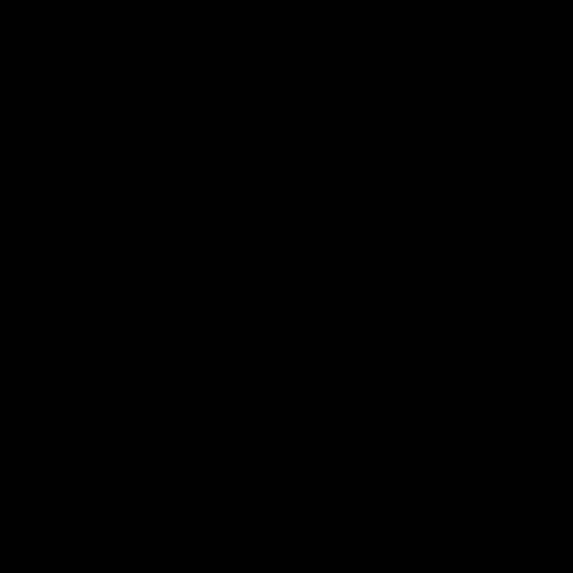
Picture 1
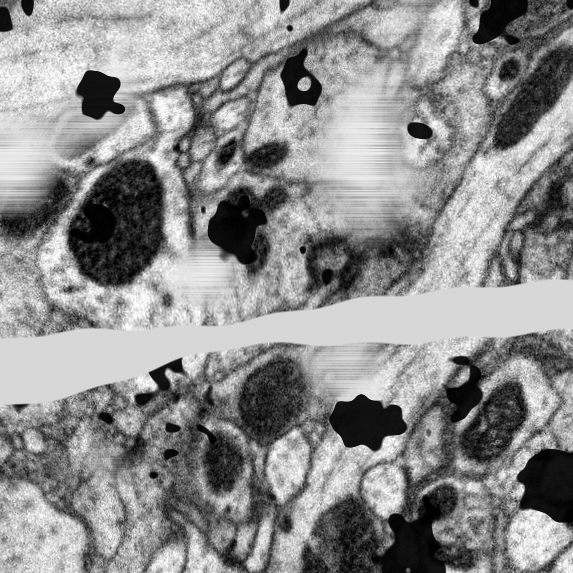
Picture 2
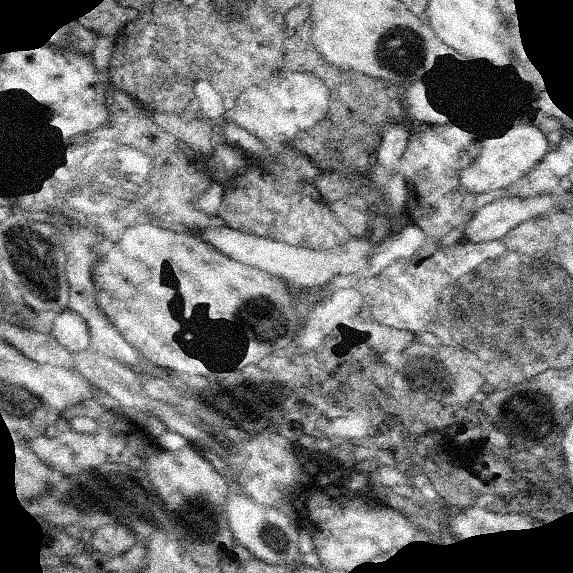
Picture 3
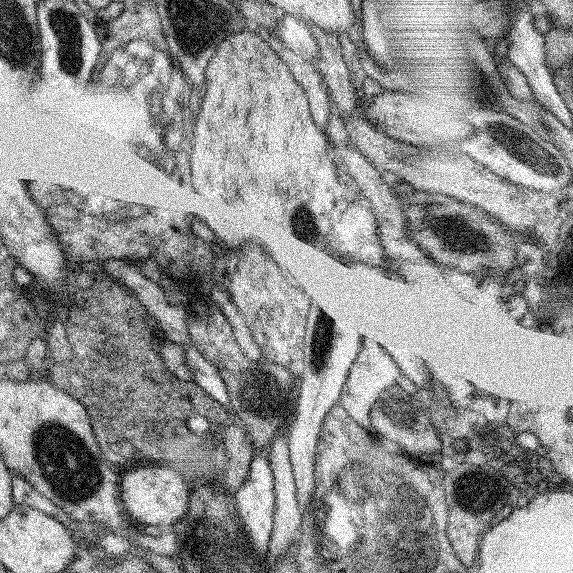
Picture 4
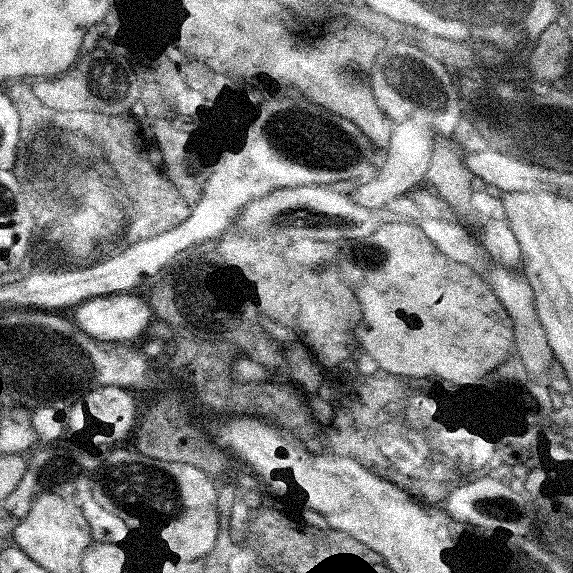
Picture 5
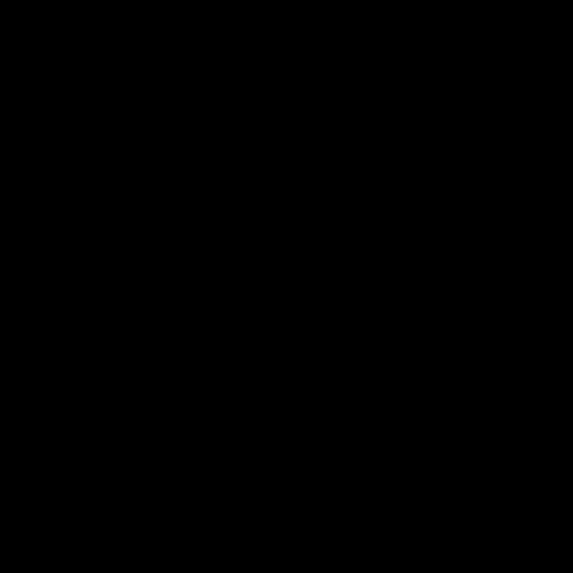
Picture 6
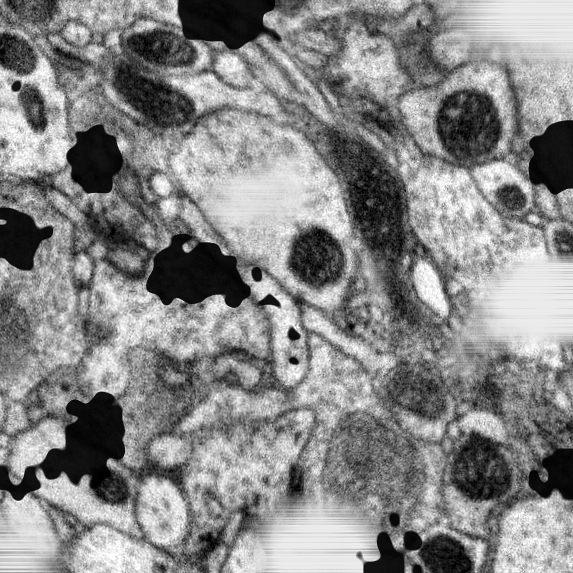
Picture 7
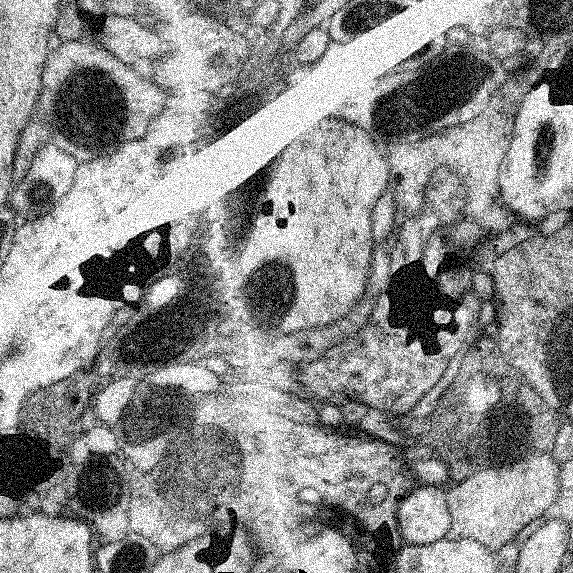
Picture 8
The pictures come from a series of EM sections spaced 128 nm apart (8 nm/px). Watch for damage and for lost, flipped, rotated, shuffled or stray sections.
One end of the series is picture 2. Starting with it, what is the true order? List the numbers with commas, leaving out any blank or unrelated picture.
2, 5, 4, 3, 7, 8

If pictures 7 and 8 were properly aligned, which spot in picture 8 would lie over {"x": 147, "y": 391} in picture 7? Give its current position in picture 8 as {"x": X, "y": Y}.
{"x": 437, "y": 417}

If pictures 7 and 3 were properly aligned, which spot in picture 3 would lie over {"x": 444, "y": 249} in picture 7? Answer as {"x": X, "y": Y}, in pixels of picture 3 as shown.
{"x": 309, "y": 453}

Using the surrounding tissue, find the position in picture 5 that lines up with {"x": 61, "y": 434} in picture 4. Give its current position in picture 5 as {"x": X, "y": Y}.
{"x": 155, "y": 490}

